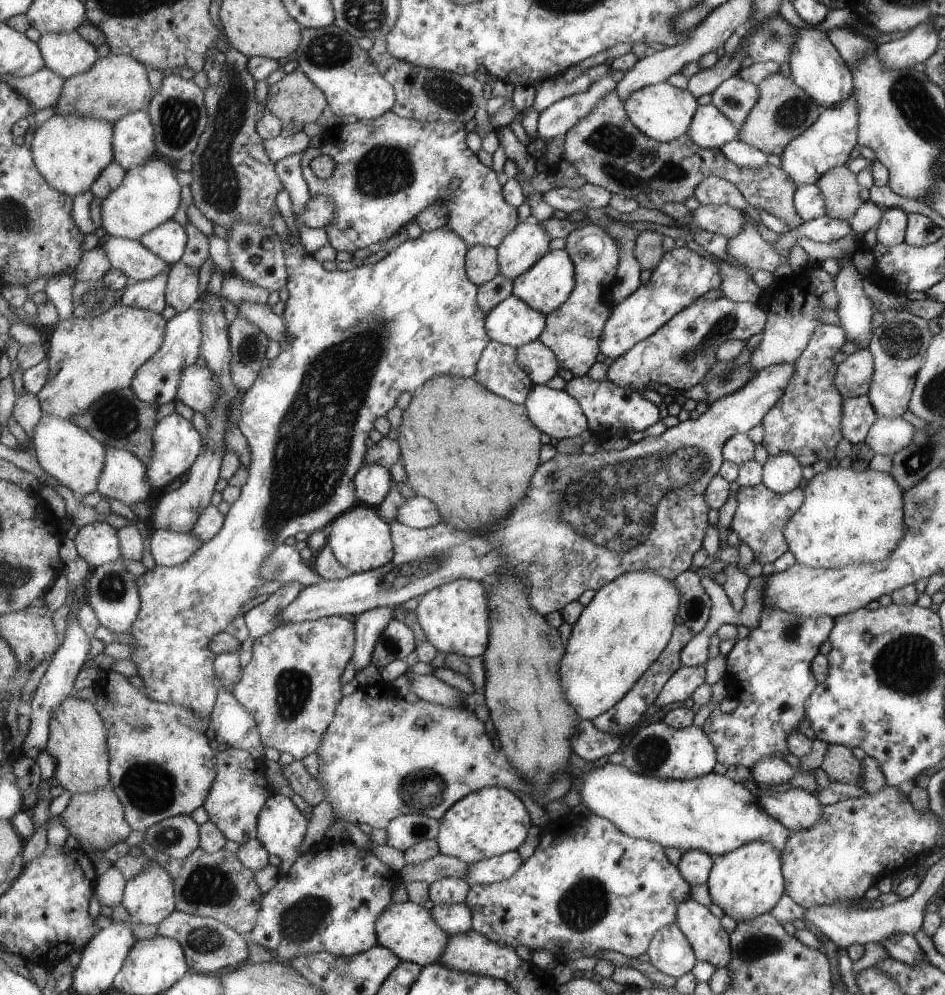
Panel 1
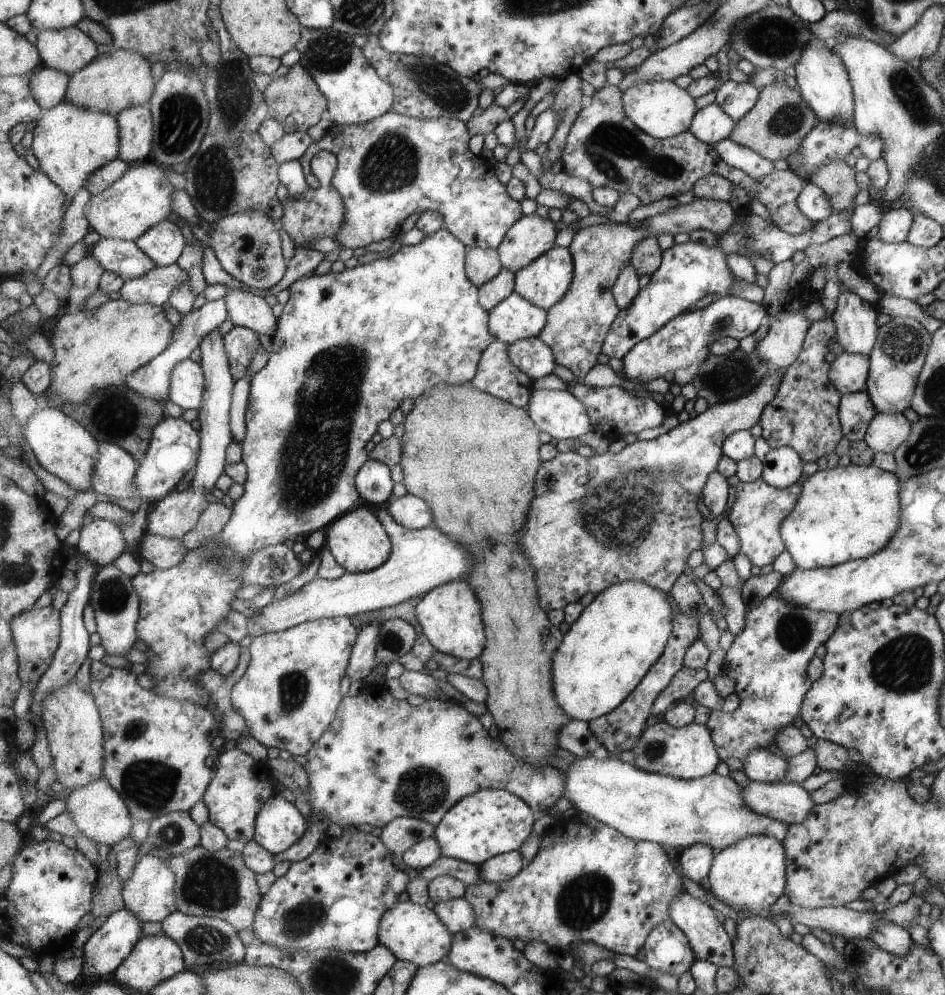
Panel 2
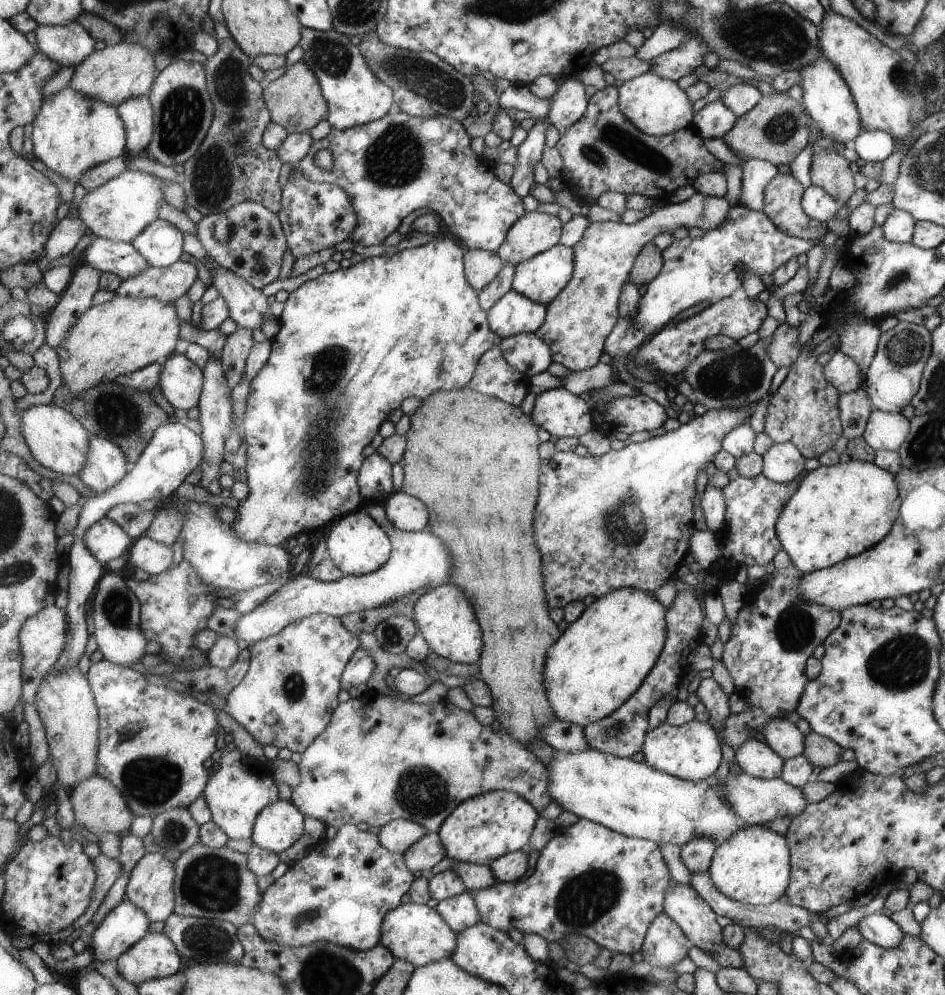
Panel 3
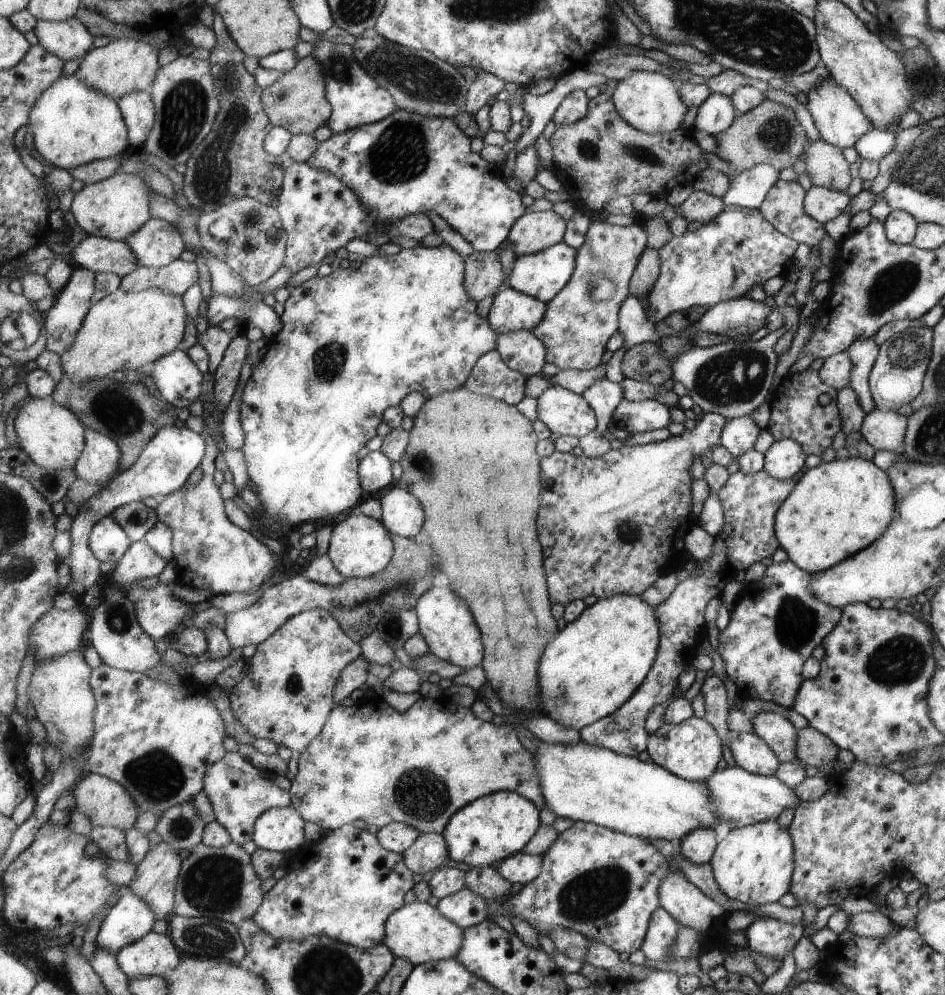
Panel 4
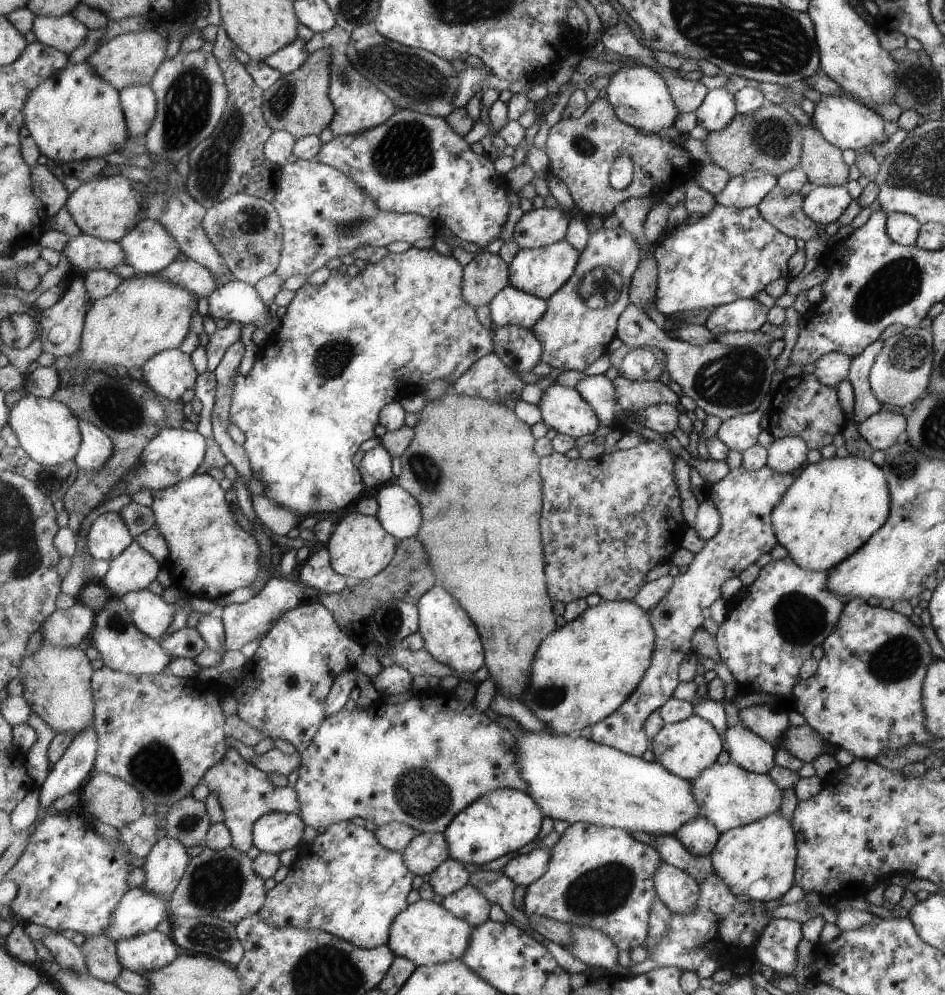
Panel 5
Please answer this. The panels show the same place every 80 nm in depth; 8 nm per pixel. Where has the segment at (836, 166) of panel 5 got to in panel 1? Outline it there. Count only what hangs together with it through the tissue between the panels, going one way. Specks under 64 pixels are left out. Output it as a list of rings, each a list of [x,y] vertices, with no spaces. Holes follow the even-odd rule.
[[[845,166],[833,167],[816,180],[826,201],[826,211],[829,218],[848,223],[859,206],[863,204],[857,196],[855,175]]]

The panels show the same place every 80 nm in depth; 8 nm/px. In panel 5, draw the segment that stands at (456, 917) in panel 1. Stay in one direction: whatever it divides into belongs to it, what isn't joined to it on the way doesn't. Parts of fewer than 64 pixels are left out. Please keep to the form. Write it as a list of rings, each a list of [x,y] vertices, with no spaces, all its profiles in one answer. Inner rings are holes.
[[[469,883],[461,890],[444,897],[441,905],[457,918],[472,924],[474,928],[489,920],[492,902],[477,887]]]

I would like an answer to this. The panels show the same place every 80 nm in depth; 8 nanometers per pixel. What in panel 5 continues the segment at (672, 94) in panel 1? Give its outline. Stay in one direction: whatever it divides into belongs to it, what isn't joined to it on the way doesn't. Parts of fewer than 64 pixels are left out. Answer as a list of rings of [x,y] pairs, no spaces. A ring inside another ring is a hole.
[[[631,65],[618,70],[604,91],[614,104],[618,117],[628,125],[647,133],[662,133],[675,127],[680,110],[675,104],[670,84],[659,71],[647,65]]]

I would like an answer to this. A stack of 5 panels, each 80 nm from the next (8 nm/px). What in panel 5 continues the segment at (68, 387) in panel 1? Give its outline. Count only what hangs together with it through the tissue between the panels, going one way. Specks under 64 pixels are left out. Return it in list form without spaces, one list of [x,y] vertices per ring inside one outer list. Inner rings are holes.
[[[139,274],[130,279],[124,279],[113,294],[93,302],[92,308],[86,316],[80,351],[73,356],[56,356],[53,367],[58,371],[78,369],[83,366],[91,370],[101,371],[103,365],[142,368],[146,361],[153,359],[159,353],[180,348],[184,341],[183,338],[190,331],[191,318],[197,310],[199,295],[198,292],[191,292],[163,279],[159,274]]]

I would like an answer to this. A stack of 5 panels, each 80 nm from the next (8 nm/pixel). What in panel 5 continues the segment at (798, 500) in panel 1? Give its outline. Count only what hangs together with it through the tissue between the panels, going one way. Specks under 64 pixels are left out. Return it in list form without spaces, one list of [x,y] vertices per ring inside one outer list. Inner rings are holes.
[[[739,465],[729,470],[719,482],[712,484],[708,497],[720,514],[719,530],[715,536],[706,540],[699,554],[686,557],[687,572],[677,576],[667,596],[648,610],[656,630],[654,659],[649,670],[625,704],[596,725],[584,728],[579,736],[636,757],[643,756],[652,748],[653,742],[646,731],[647,719],[654,710],[660,709],[674,697],[674,692],[681,683],[682,662],[687,656],[694,654],[691,638],[703,624],[703,608],[709,607],[720,597],[719,588],[725,580],[737,576],[743,568],[753,564],[762,554],[769,553],[777,544],[769,514],[772,514],[778,500],[794,480],[793,473],[781,474],[767,465],[754,471],[748,471]]]

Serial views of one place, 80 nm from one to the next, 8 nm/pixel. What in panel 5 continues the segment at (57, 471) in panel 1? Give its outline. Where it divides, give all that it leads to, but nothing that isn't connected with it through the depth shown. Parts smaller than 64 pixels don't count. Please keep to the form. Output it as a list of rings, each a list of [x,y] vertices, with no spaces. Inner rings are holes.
[[[27,393],[10,411],[10,426],[19,444],[40,465],[54,467],[75,461],[82,447],[81,419],[70,406],[53,397]]]

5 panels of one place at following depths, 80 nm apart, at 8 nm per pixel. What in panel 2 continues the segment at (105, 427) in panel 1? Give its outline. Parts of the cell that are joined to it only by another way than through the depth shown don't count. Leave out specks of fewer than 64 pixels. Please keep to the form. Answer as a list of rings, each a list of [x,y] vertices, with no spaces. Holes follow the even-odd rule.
[[[125,384],[102,388],[86,403],[65,404],[64,412],[90,429],[99,442],[115,443],[127,449],[141,462],[152,443],[153,428],[157,427],[166,418],[163,415],[163,406],[164,404],[158,400],[144,397],[140,392]]]

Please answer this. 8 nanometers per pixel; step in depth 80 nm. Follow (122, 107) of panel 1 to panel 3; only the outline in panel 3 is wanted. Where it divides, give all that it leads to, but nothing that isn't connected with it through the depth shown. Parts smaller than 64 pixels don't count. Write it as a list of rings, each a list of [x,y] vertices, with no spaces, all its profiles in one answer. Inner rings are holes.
[[[123,41],[120,44],[107,45],[103,50],[95,50],[83,60],[77,67],[70,86],[85,96],[118,108],[129,98],[149,95],[159,74],[155,68],[155,56],[149,48],[143,48],[141,44],[133,42]]]

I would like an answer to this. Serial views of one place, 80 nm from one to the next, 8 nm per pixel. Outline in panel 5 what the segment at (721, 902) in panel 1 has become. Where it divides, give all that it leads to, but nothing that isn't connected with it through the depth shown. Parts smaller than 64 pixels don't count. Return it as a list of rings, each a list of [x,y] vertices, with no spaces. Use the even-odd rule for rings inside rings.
[[[777,810],[742,827],[723,831],[709,854],[709,860],[713,872],[727,885],[733,896],[744,901],[764,903],[780,899],[793,886],[797,856],[790,819]]]

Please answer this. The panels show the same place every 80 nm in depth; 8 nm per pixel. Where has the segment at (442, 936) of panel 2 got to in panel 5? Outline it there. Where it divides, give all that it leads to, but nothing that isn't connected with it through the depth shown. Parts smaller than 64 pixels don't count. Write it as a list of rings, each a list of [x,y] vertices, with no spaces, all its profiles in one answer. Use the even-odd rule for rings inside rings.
[[[419,899],[395,917],[388,945],[396,956],[407,957],[417,966],[434,965],[461,959],[470,945],[473,931],[472,924],[457,918],[443,905]]]

